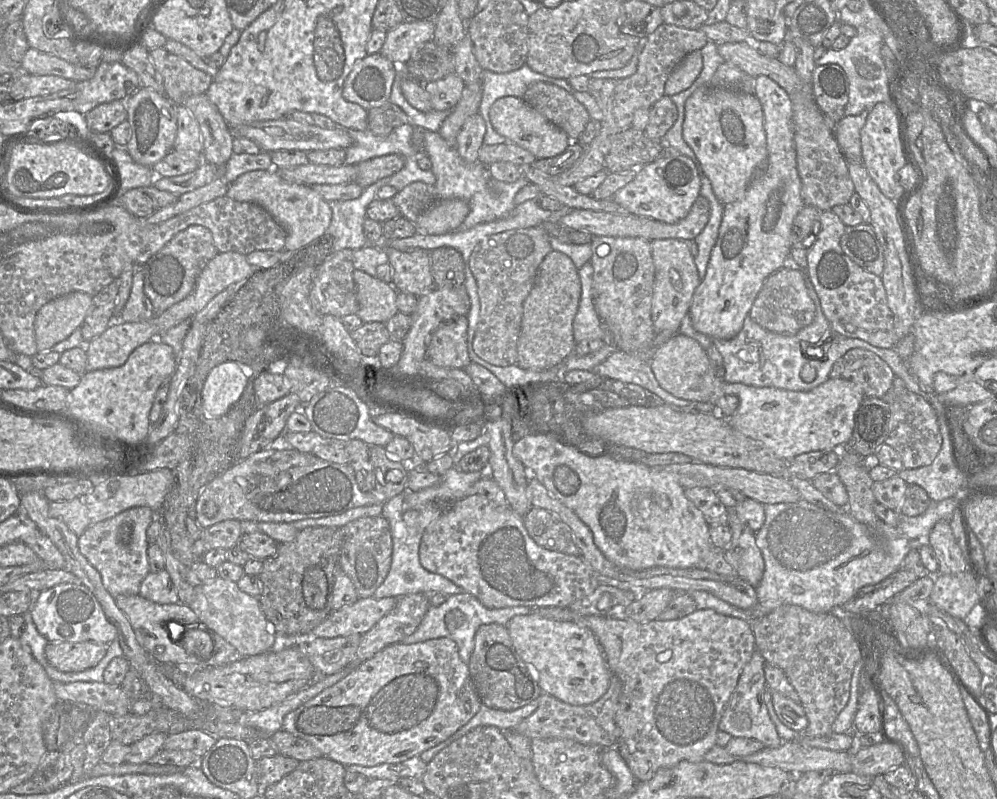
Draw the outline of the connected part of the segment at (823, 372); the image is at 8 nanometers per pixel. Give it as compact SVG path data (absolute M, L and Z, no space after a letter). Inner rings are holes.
M808 277L806 288L809 297L815 305L815 318L810 325L802 328L794 335L781 335L768 331L754 322L748 315L745 318L743 327L737 334L737 336L739 336L742 332L745 333L746 336L740 345L736 344L735 346L732 346L731 352L733 352L733 355L735 355L735 359L741 359L738 356L738 352L745 349L752 349L752 337L759 345L758 351L762 351L763 354L762 376L755 377L749 375L737 375L737 373L734 374L734 357L732 359L731 354L727 354L726 348L723 348L723 346L717 339L713 339L716 348L723 358L724 367L726 366L729 369L729 373L725 373L724 377L726 382L742 383L754 387L774 387L790 391L807 392L827 381L830 378L831 368L835 361L837 361L839 358L842 358L847 351L853 348L866 349L878 355L891 368L895 377L901 378L903 380L906 379L906 376L909 376L909 367L907 366L907 362L901 359L895 348L885 349L875 347L861 339L849 338L837 333L831 327L829 321L823 314L818 296ZM820 341L827 341L822 346L822 358L810 357L810 354L807 352L806 348L816 347L817 344L820 343ZM805 365L810 365L817 371L817 376L812 382L805 382L801 378L800 373Z

